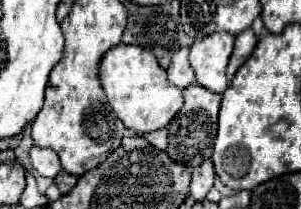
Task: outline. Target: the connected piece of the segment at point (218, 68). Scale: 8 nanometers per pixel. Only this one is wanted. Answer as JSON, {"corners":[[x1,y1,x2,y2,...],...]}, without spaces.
{"corners":[[212,33,194,41,190,49,190,65,196,73,196,81,202,87,214,93,224,93,224,89,230,85,226,67,234,49,234,39,236,37,232,33]]}

